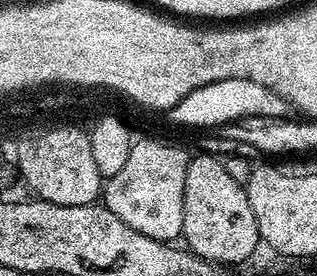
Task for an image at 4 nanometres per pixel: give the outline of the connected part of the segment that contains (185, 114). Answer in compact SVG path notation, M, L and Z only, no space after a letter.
M224 79L196 87L167 112L167 116L175 124L214 130L250 116L291 120L297 115L297 108L289 100L257 82L251 82L250 79Z

